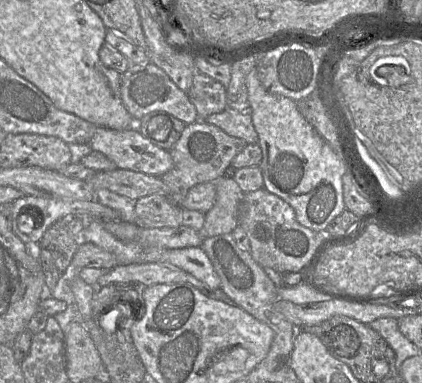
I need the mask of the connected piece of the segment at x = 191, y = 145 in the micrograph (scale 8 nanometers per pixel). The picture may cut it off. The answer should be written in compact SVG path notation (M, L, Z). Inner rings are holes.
M199 122L186 125L179 140L169 150L173 159L173 167L160 177L168 188L168 196L176 204L181 205L189 189L193 186L215 181L223 176L233 158L246 145L245 140L230 136L215 125Z

